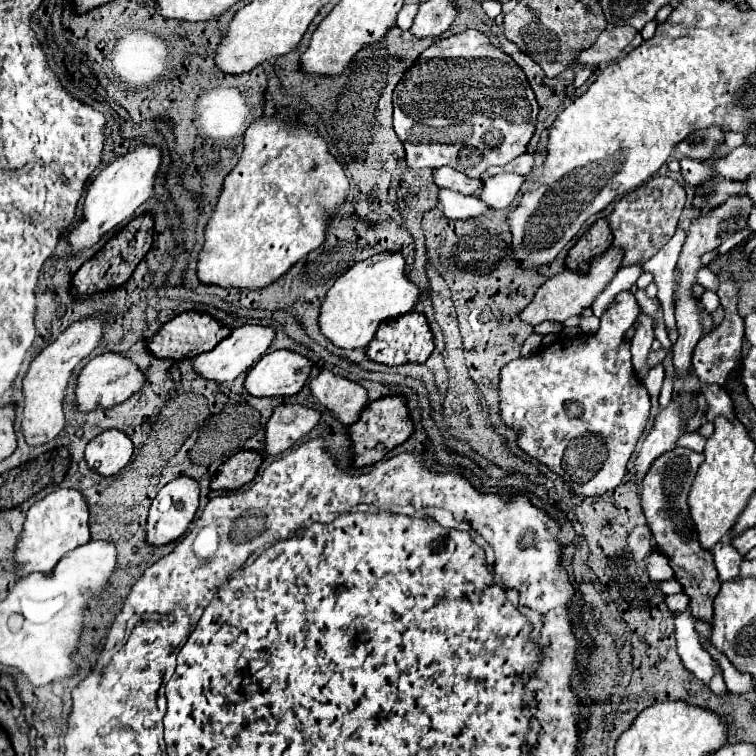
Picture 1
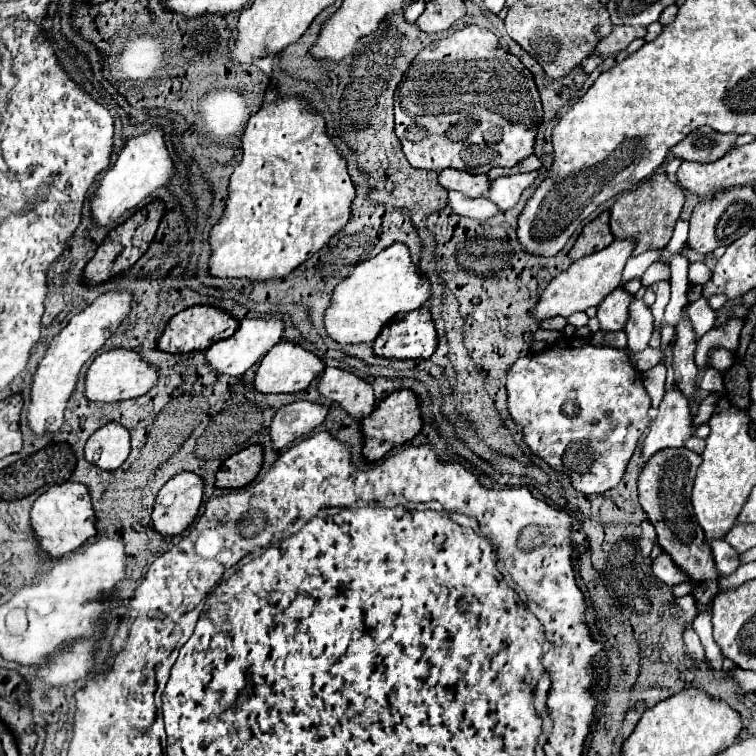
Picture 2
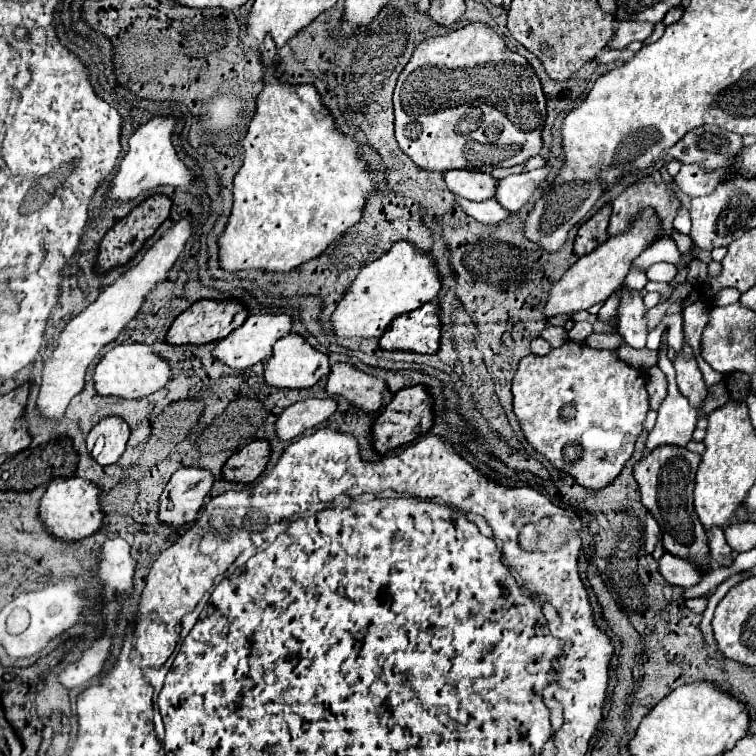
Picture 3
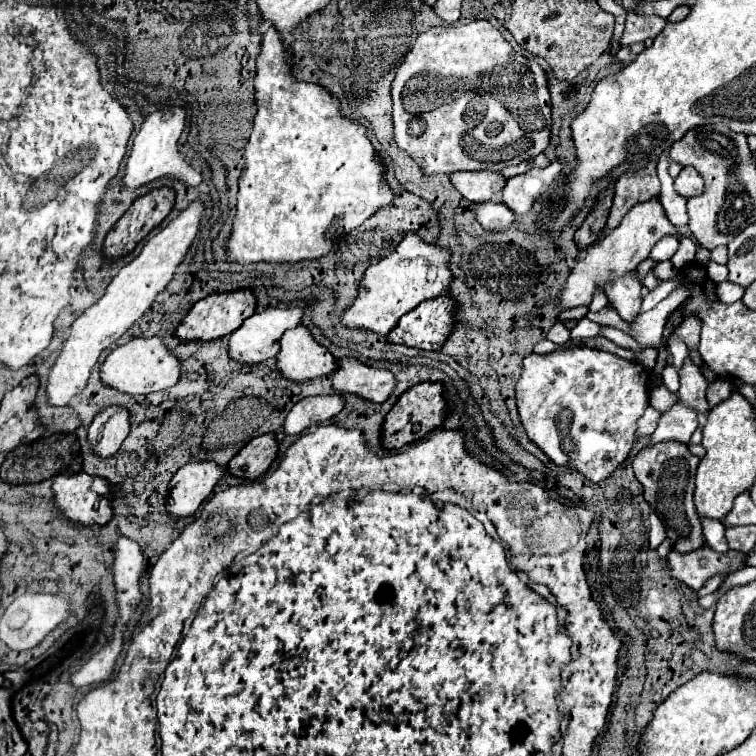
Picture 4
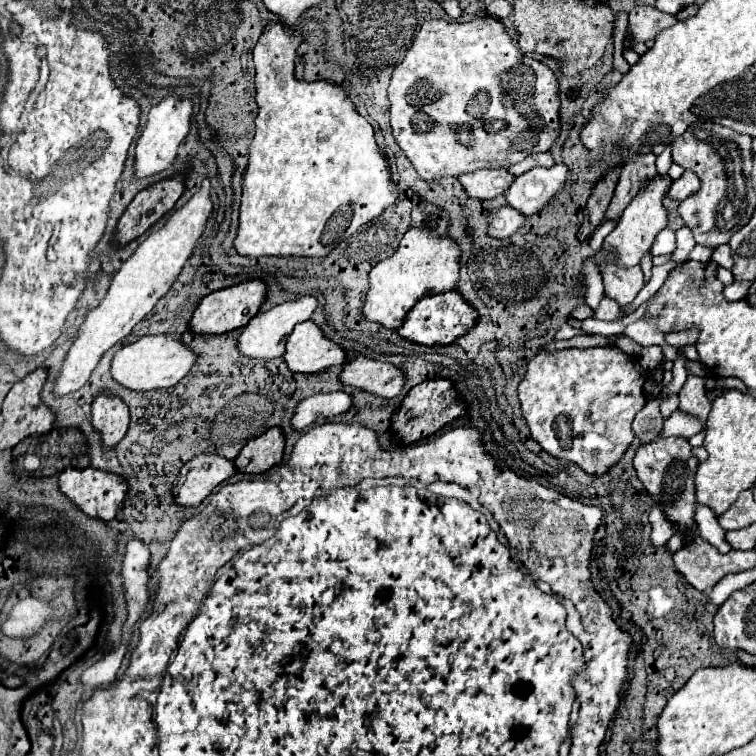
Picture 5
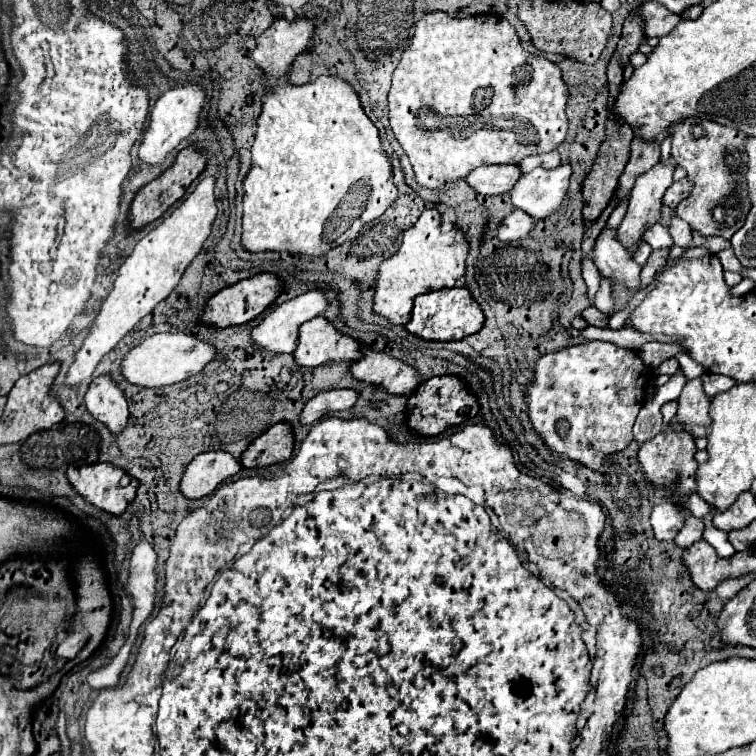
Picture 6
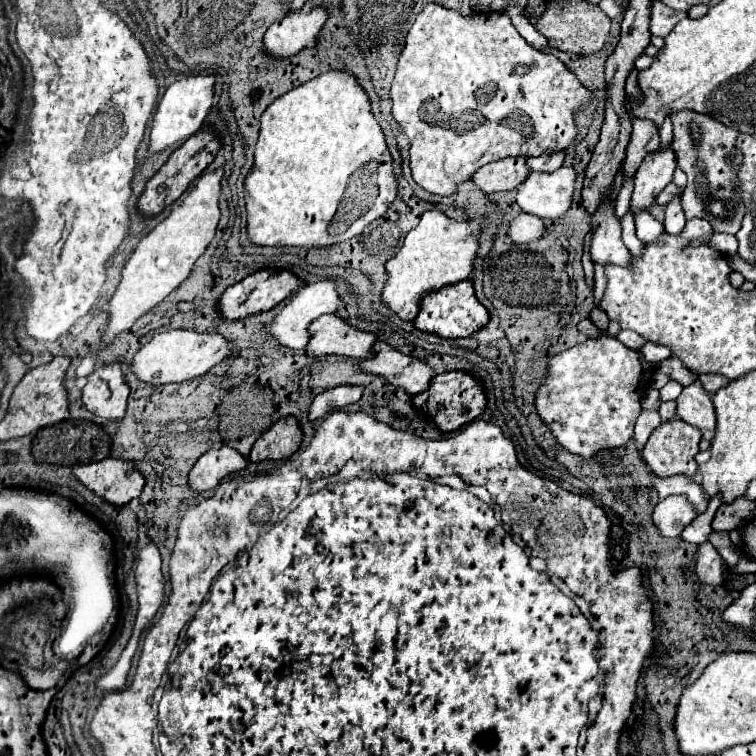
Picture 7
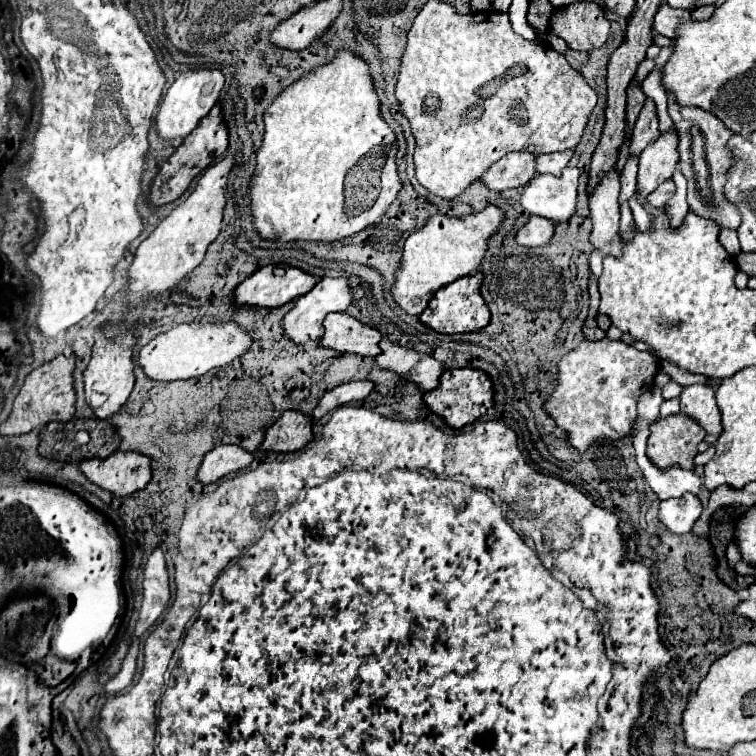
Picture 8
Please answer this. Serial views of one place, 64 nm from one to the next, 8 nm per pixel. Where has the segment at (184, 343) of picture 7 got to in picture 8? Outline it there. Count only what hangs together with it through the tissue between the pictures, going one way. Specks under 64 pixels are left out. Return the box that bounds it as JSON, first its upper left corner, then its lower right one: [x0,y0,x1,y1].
[138,320,252,382]

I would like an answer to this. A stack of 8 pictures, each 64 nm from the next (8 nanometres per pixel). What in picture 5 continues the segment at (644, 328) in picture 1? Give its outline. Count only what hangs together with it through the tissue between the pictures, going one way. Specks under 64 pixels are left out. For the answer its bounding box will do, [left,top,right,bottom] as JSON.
[600,254,644,306]

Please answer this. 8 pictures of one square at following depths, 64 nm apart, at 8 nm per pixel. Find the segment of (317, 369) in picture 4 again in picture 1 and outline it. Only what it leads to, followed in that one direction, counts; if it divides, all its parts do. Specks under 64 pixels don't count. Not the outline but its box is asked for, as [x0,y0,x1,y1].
[246,350,312,396]

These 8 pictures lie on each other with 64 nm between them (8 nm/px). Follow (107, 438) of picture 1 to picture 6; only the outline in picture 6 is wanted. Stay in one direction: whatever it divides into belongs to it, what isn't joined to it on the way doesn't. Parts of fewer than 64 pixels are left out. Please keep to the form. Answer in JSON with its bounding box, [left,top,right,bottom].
[84,374,128,434]

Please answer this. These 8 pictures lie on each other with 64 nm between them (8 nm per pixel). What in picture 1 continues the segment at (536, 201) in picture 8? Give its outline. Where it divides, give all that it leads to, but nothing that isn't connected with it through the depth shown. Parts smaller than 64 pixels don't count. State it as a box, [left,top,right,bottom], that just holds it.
[478,174,526,208]

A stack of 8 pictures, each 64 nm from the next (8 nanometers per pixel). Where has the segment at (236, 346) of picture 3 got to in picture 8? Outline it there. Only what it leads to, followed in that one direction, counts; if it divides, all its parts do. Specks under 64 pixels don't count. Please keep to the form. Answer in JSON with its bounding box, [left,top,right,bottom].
[282,276,354,344]

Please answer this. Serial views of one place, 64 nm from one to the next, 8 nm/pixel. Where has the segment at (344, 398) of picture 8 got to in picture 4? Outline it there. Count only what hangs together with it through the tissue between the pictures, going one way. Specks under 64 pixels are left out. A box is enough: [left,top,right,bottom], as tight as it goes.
[284,394,346,434]

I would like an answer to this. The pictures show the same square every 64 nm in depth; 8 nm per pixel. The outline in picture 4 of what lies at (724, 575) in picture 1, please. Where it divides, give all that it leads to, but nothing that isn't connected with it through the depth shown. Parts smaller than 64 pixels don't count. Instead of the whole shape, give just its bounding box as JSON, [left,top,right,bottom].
[702,520,728,552]

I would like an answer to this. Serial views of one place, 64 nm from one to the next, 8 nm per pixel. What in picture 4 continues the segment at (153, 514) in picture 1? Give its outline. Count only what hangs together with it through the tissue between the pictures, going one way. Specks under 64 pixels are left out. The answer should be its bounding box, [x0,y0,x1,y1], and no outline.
[166,460,228,516]

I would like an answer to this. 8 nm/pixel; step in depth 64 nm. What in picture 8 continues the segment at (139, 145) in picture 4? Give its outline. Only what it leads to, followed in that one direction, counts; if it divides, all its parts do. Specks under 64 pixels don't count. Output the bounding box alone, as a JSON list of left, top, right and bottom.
[156,68,226,140]

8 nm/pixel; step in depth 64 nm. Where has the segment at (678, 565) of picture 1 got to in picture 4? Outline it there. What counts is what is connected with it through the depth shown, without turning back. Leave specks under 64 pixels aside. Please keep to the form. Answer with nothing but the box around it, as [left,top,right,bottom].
[634,440,704,552]

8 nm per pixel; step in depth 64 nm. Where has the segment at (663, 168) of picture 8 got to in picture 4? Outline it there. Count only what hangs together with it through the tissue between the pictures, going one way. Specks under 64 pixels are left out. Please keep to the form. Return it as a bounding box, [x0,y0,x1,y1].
[560,200,680,308]

